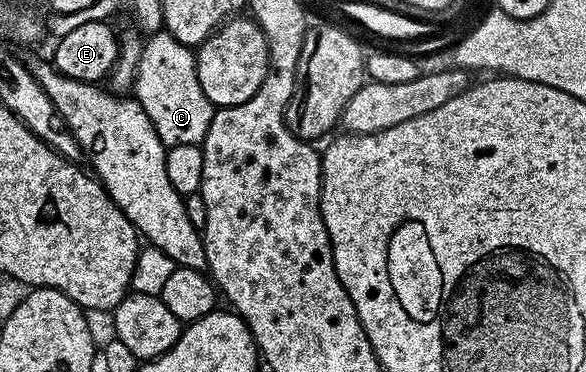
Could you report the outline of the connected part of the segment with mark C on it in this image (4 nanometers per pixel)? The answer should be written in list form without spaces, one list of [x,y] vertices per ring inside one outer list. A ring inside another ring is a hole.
[[[164,29],[147,37],[142,44],[133,95],[149,115],[155,131],[167,147],[201,144],[217,110],[199,84],[194,50],[179,43]]]

